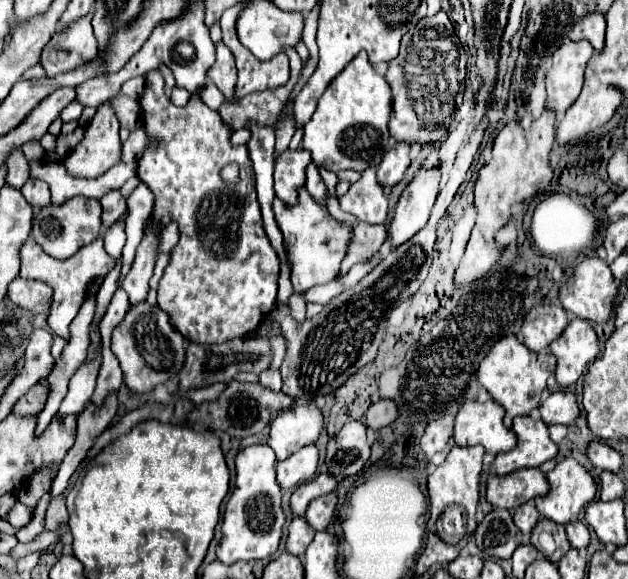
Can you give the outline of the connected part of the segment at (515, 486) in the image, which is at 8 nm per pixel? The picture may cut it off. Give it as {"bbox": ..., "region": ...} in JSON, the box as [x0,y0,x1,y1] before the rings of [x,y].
{"bbox":[486,468,548,510],"region":[[[538,468],[516,470],[506,476],[488,476],[486,500],[496,508],[514,510],[524,502],[548,494],[548,482]]]}

